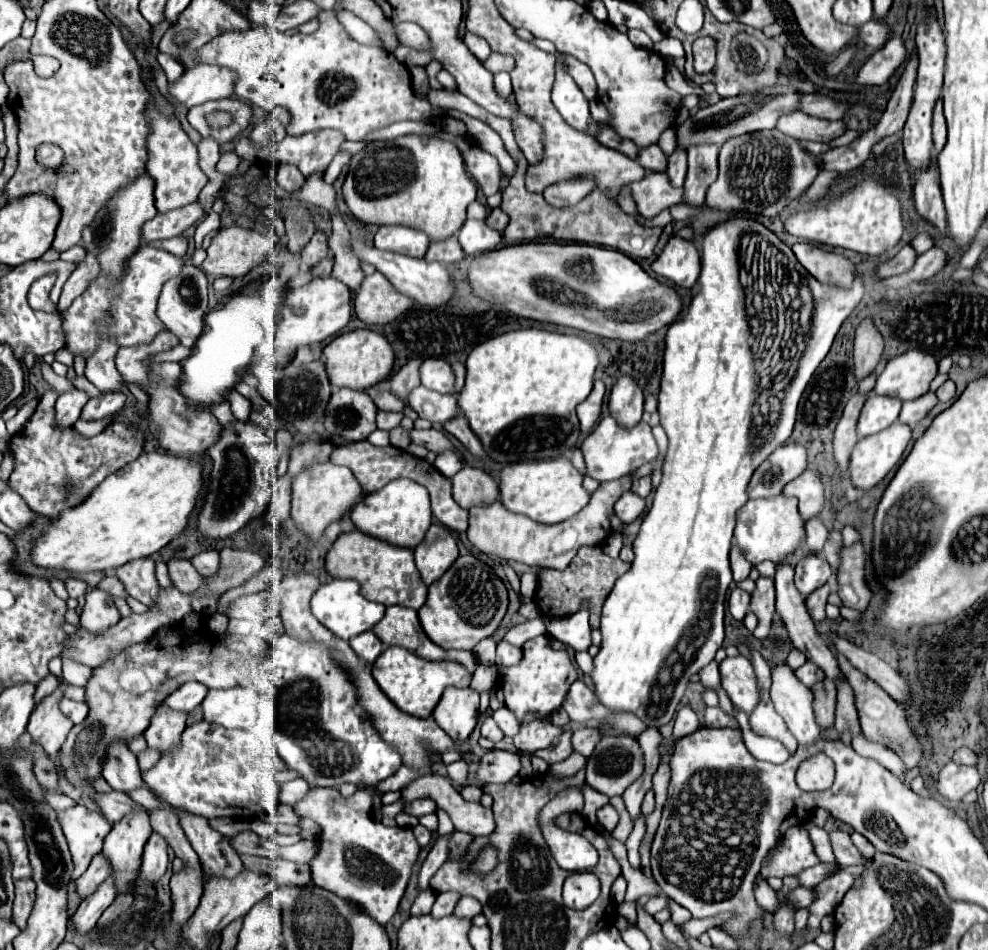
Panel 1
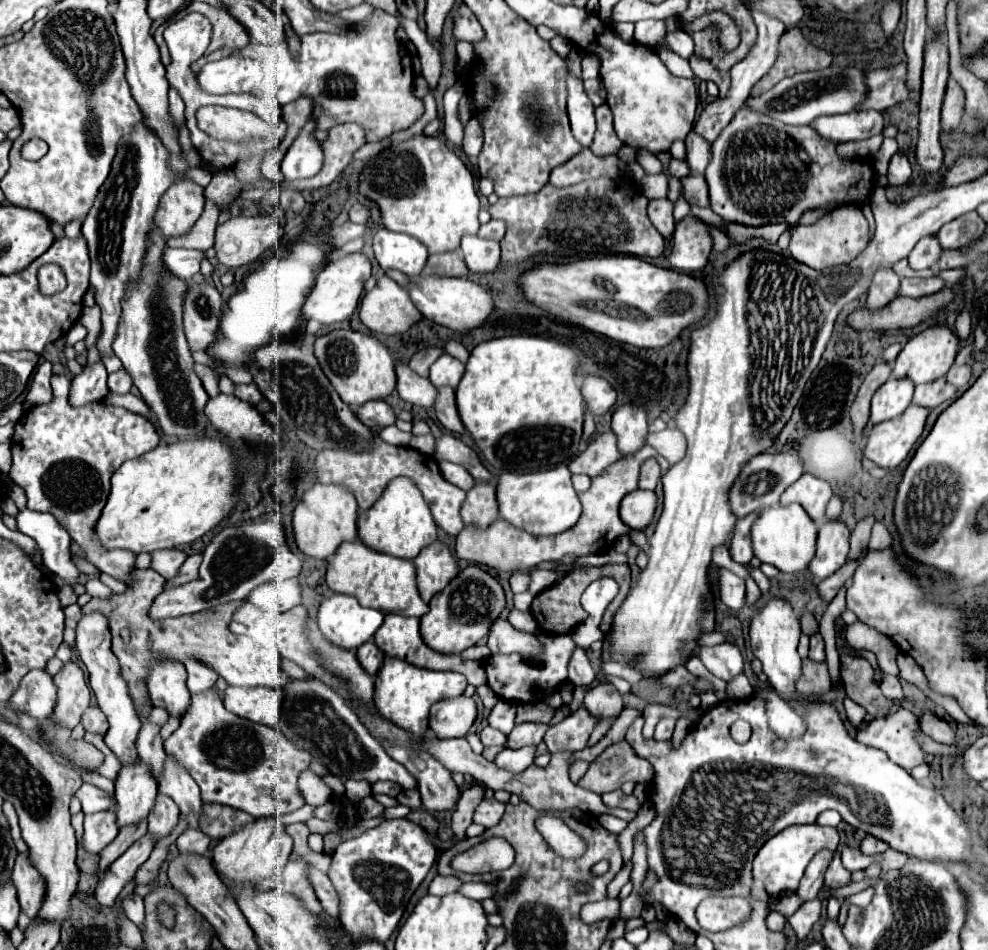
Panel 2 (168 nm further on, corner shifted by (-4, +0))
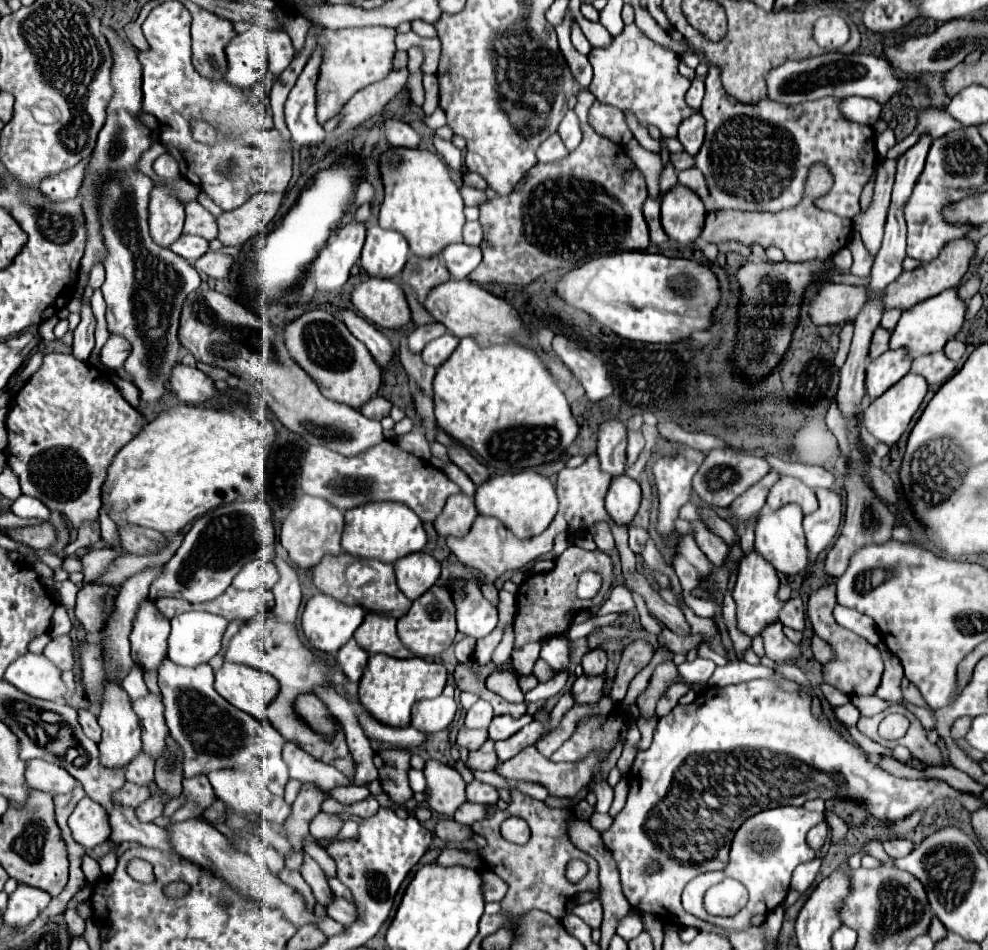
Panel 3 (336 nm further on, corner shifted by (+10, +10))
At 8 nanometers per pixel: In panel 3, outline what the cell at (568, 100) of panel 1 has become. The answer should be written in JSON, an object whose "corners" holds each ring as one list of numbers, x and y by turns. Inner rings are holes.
{"corners":[[568,110,568,114,564,116,564,120,560,122,558,134,560,134,562,142,566,144,568,152,572,152,574,148,578,148,578,144,582,140,582,132,580,132,580,124,578,124,578,118,576,118,574,110]]}

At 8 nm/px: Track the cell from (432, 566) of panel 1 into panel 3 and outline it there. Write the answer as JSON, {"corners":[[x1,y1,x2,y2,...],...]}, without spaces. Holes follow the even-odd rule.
{"corners":[[414,552,400,558,394,564,398,588,410,598,416,600,428,592,440,578,440,562,426,552]]}

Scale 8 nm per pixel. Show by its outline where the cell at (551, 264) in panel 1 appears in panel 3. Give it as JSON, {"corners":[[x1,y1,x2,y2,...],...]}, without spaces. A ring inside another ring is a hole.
{"corners":[[620,252,590,260,570,270,556,286,558,294,574,308,580,308,604,326,614,330,618,336,640,342,680,342,690,338,694,332,708,330,712,326,714,310,720,304,720,284,706,264,684,258,666,258,662,254,648,252]]}

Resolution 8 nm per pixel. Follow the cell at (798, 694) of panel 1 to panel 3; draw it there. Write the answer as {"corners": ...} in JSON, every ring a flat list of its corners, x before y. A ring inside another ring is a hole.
{"corners":[[752,550,742,556,740,568,738,568,738,580,736,580,736,588,734,588,734,600,738,604,738,612,736,612,738,628,742,632,746,632,750,638,760,634,768,624,772,624,778,618,778,612,782,608,782,602,776,598,778,584,780,584,780,580,778,580,774,566,770,562,766,562,760,552]]}

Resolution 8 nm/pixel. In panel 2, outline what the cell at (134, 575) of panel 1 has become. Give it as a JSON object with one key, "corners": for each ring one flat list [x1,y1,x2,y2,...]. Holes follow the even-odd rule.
{"corners":[[52,376,52,390,52,402,30,408,16,424,12,436,12,468,8,476,14,484,24,488,28,508,56,516,58,524,82,546,86,558,100,572,130,586,136,582,136,554,126,550,106,552,96,542,92,528,106,504,110,476,122,462,154,450,160,436,150,420,124,408,102,406,102,402,72,408,68,404,70,378,66,376]]}

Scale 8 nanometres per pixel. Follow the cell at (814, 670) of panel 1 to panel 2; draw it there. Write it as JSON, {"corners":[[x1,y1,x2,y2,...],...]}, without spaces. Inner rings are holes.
{"corners":[[816,634,816,636,810,638,808,658,812,658,812,662,824,662,826,660,826,656,824,656,824,640,822,640,820,634]]}

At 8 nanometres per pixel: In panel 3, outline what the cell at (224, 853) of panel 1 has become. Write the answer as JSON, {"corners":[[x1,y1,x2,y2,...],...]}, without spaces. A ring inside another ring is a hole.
{"corners":[[148,692,146,696,134,700,132,704,134,704,134,712,140,722,142,744,146,748,146,752,152,754,154,758,160,758,164,754,164,746,166,746,164,740,168,734,168,728,164,722,162,696]]}

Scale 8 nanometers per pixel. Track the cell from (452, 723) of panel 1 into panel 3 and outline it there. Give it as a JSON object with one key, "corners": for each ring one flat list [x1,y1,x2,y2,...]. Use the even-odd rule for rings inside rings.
{"corners":[[438,696,434,700,420,700,412,708,412,726,426,734,446,730,450,726,450,722,454,720,456,710,458,710,458,706,456,706,454,698]]}

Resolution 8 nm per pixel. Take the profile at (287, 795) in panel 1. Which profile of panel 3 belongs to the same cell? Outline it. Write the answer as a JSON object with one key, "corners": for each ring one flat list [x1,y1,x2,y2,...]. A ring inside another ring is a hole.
{"corners":[[290,740,284,742,282,760,288,766,290,778,296,778,300,782,312,782,320,786,322,790,332,790,338,786,352,786,352,782,334,766,310,758,306,752,302,752,302,748,294,746,294,742]]}

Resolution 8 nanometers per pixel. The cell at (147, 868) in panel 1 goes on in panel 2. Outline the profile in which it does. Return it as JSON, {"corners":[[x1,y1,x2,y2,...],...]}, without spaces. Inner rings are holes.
{"corners":[[158,794,156,806,154,806,152,814,148,816,148,834,152,834,156,838,156,842,170,836,178,824,178,816,180,816,180,810,172,802,172,798]]}

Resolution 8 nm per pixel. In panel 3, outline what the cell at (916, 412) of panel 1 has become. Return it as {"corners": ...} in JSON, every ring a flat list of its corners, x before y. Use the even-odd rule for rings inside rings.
{"corners":[[932,352,930,356,920,356,914,360,912,370,914,374,920,374,926,378,926,382,932,384,944,384,956,370,956,364,944,356,944,352]]}

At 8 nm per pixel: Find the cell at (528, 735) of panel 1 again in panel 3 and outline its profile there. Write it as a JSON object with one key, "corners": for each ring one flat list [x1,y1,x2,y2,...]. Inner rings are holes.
{"corners":[[510,714,504,716,494,716,494,720,488,726,488,738,490,740,506,740,512,734,516,734,520,728,524,728,526,724,530,724,534,720,534,716,524,714,520,718,512,718]]}

